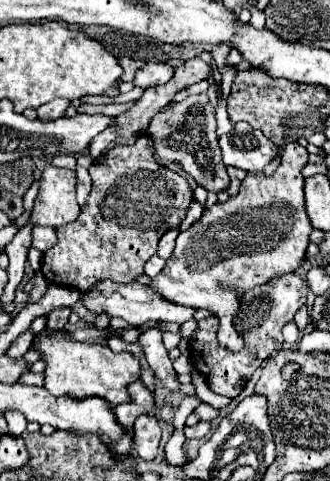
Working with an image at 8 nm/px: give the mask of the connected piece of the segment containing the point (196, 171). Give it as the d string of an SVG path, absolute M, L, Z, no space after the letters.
M212 84L204 94L194 96L194 102L182 100L172 108L164 108L162 112L158 112L148 126L148 136L154 142L154 152L158 158L180 164L180 168L186 174L190 174L202 188L218 194L226 190L230 178L226 174L226 166L222 162L222 154L218 148L214 108L216 108L216 86Z

